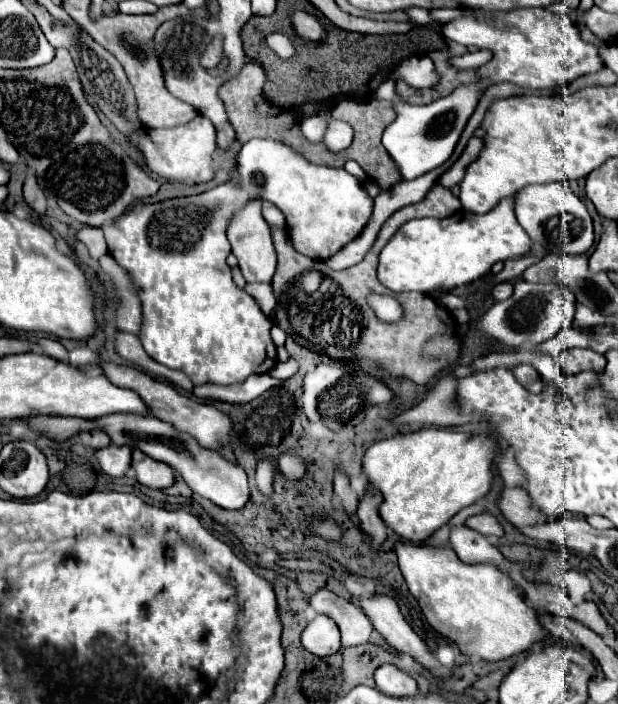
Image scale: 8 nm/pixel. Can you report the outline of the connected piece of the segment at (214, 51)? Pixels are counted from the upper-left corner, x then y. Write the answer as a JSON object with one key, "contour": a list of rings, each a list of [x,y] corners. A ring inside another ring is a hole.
{"contour":[[[214,37],[214,41],[210,41],[210,45],[206,45],[206,51],[204,55],[200,57],[200,65],[206,67],[206,69],[212,69],[216,67],[224,57],[224,51],[222,51],[222,37]]]}

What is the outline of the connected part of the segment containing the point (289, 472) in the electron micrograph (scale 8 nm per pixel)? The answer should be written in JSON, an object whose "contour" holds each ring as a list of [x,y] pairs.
{"contour":[[[288,451],[280,453],[278,463],[280,463],[282,477],[288,479],[288,481],[300,481],[306,475],[306,461],[298,455],[292,455]]]}

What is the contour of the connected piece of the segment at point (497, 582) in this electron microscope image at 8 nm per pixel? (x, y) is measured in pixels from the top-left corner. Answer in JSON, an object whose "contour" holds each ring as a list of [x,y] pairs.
{"contour":[[[398,541],[396,553],[400,571],[408,583],[410,593],[420,603],[424,617],[438,633],[452,639],[462,653],[476,655],[484,661],[500,661],[532,651],[546,637],[546,631],[538,623],[536,611],[524,603],[524,597],[522,593],[518,593],[516,583],[500,567],[492,563],[462,563],[450,547],[432,547],[410,541]]]}

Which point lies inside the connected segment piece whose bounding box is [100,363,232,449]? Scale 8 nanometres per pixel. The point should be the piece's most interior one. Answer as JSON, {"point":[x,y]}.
{"point":[211,427]}

